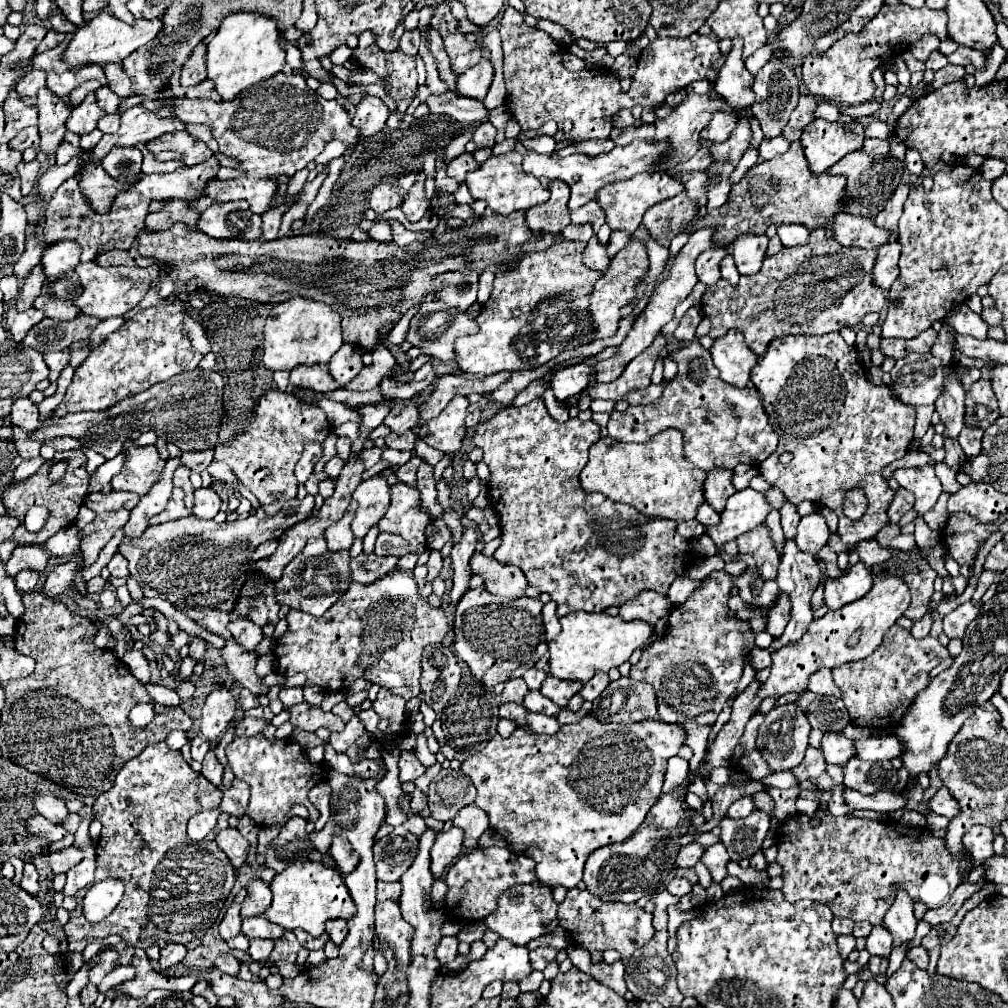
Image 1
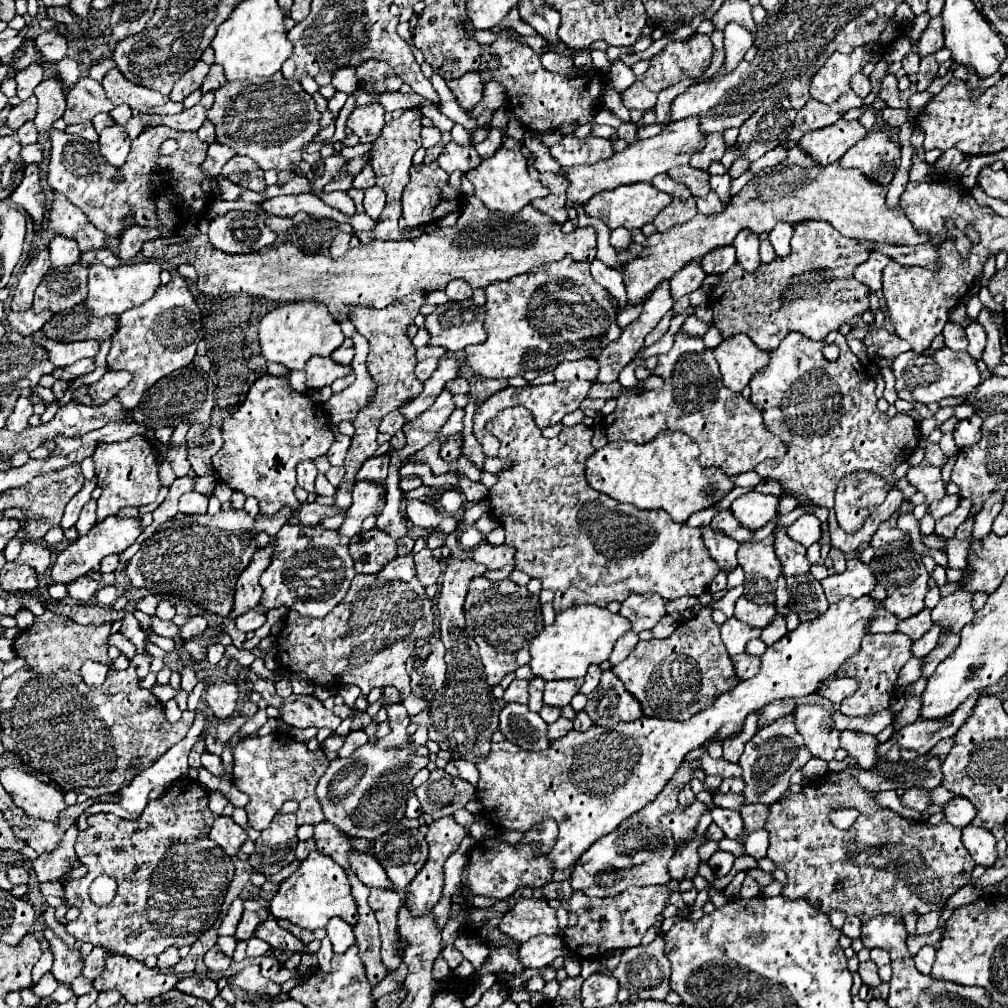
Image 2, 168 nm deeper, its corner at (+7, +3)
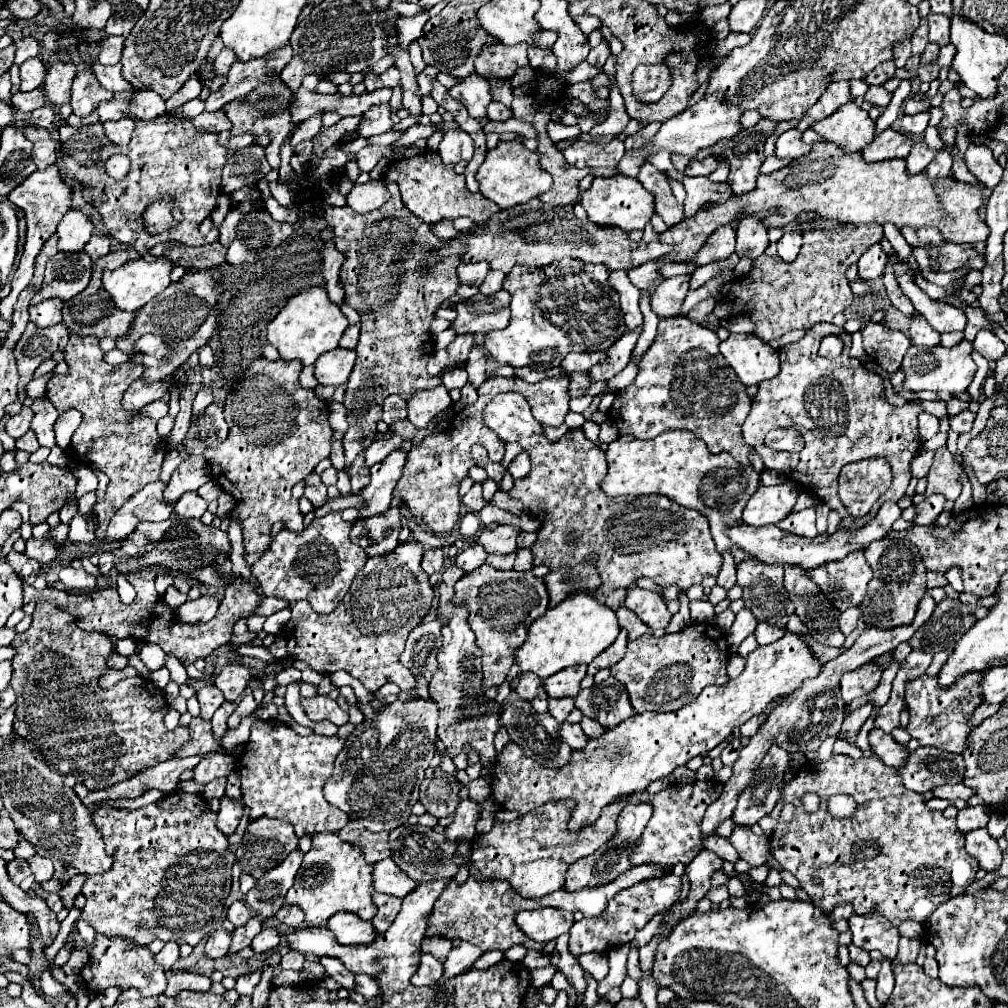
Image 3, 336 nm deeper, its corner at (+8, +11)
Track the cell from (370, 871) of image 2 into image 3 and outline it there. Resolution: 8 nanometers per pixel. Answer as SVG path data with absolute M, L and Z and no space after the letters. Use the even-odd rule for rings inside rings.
M386 858L382 862L376 862L372 876L374 876L376 892L390 894L390 896L396 896L396 898L408 896L418 886L418 882L404 876L404 872L400 872L400 868L390 858Z

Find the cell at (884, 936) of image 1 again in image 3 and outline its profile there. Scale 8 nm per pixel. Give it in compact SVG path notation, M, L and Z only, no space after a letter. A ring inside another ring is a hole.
M882 960L882 970L878 976L878 986L876 986L876 998L880 1004L886 1004L890 994L894 988L894 974L892 974L892 966L890 960Z

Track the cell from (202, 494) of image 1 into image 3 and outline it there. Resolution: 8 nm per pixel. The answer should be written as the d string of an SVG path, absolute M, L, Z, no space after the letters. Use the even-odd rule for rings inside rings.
M190 492L190 494L184 494L178 502L176 502L176 508L174 512L180 516L180 518L202 518L202 514L206 512L208 504L204 498L200 498L196 492Z

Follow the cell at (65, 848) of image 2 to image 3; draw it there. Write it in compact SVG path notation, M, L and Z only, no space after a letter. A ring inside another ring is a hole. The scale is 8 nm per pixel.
M32 856L32 858L28 860L28 864L30 864L30 870L32 870L32 874L34 874L34 878L36 878L38 884L50 880L52 874L54 874L54 866L52 866L52 860L50 860L50 858Z

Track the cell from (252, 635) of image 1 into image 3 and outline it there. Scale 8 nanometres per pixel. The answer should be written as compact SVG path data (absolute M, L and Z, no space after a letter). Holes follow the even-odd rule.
M264 598L264 602L254 610L254 614L264 614L264 616L270 616L278 610L284 610L288 608L288 600L282 600L282 598Z

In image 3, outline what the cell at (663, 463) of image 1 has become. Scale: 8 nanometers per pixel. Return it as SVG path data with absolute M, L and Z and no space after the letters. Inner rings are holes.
M668 430L654 440L638 440L634 436L620 436L606 450L608 474L600 484L608 496L648 496L664 494L686 508L702 512L712 528L716 550L730 552L736 566L752 558L746 550L736 546L724 530L742 522L742 512L752 494L760 488L760 474L752 466L738 464L728 452L710 454L706 444L688 430Z

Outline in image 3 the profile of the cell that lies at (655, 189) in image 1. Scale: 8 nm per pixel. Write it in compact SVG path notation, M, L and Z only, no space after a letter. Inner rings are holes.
M622 174L612 178L594 178L592 186L580 194L580 202L586 208L590 222L594 222L596 226L616 226L624 232L642 230L656 212L652 194L636 178Z

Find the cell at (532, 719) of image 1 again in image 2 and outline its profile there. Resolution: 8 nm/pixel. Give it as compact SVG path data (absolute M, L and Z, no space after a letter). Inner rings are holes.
M561 716L557 722L549 724L549 728L547 728L547 736L549 736L551 740L555 740L555 738L561 738L561 736L567 732L567 728L571 728L571 726L573 726L573 722Z

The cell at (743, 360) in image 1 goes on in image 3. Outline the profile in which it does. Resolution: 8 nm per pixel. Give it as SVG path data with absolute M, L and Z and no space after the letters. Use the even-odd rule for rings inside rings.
M730 334L730 338L720 344L720 352L728 360L728 364L734 368L734 372L740 378L740 382L746 384L746 386L758 386L762 380L770 380L770 378L774 378L780 372L778 350L768 346L758 336L752 336L752 334Z

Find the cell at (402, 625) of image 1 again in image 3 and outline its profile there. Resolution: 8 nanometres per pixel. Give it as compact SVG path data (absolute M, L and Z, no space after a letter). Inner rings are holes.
M418 542L400 544L388 556L370 558L358 572L344 604L334 614L318 614L304 600L292 602L292 618L286 624L288 654L306 662L316 672L346 670L358 678L370 692L376 692L386 682L398 684L404 692L414 686L414 676L400 664L410 630L424 618L432 606L434 590L428 574L422 572L422 546Z

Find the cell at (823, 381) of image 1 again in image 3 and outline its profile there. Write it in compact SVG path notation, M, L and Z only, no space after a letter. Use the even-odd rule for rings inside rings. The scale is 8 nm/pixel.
M824 322L812 326L806 338L802 338L800 342L792 342L780 348L782 370L776 378L766 380L758 386L760 390L752 400L752 410L742 426L742 434L746 444L750 444L762 456L764 468L778 470L790 482L798 484L806 492L816 494L816 498L842 514L842 526L856 528L856 524L872 520L880 504L888 500L898 502L904 496L912 478L910 462L918 446L922 444L922 438L918 434L918 414L922 412L922 406L914 402L906 402L904 406L892 406L882 400L882 378L864 370L860 360L850 356L850 344L850 334L846 334L840 326ZM830 334L840 336L844 342L844 350L836 360L828 360L818 354L820 340ZM776 428L798 430L806 442L804 450L798 454L770 452L770 448L764 446L762 438ZM874 456L884 456L890 462L894 474L892 488L876 502L876 506L864 518L846 518L846 508L838 498L838 474L844 464Z

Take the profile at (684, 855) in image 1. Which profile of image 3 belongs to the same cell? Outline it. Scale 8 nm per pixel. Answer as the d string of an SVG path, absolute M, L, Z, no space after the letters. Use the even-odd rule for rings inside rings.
M716 834L708 836L708 838L704 840L704 848L710 850L710 852L716 852L718 856L724 856L724 860L728 860L728 862L732 862L732 864L740 860L740 856L738 856L738 852L734 850L734 846L730 844L730 840L728 840L728 838L722 838L722 836L716 836Z

